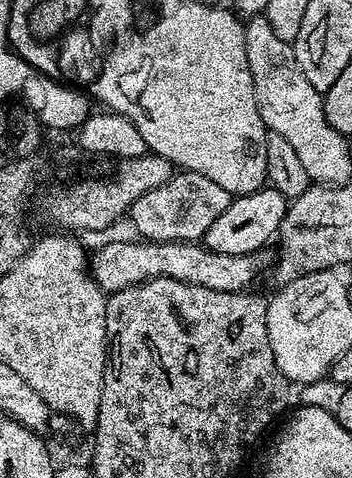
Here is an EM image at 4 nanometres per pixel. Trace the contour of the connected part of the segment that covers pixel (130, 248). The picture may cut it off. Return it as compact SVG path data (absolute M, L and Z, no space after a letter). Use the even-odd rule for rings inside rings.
M146 239L135 241L111 241L96 251L90 258L89 272L99 284L99 288L112 294L118 289L127 289L130 285L139 285L143 281L152 281L155 277L172 277L178 281L187 281L191 285L201 285L210 289L238 293L246 290L255 277L255 260L252 254L225 255L214 253L199 243L182 241L164 241L152 243Z

